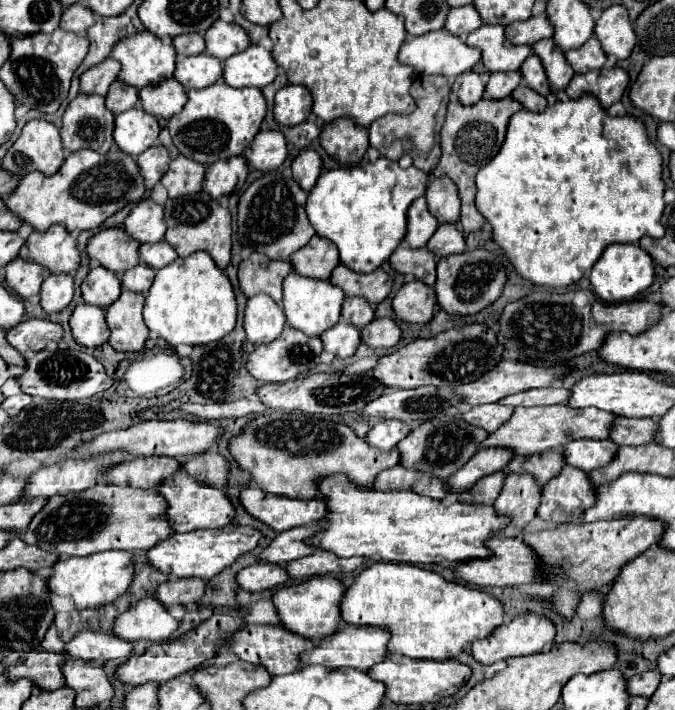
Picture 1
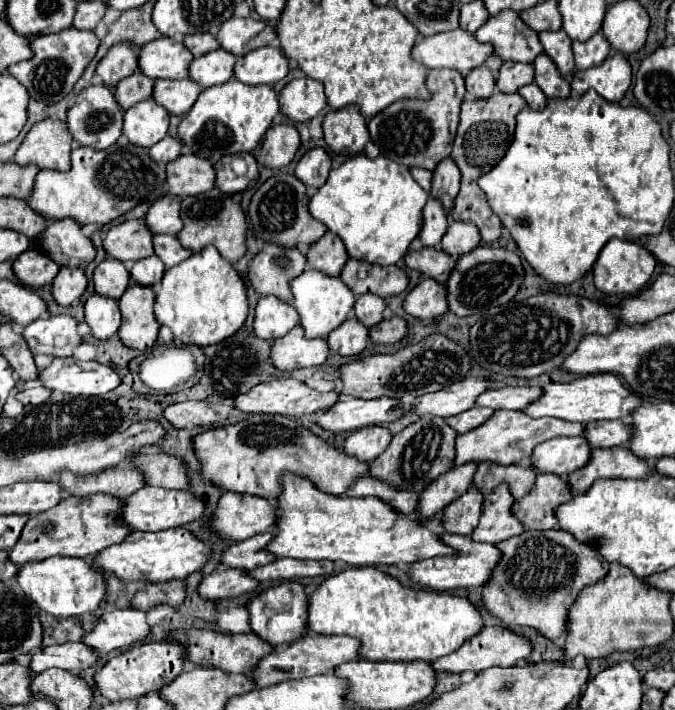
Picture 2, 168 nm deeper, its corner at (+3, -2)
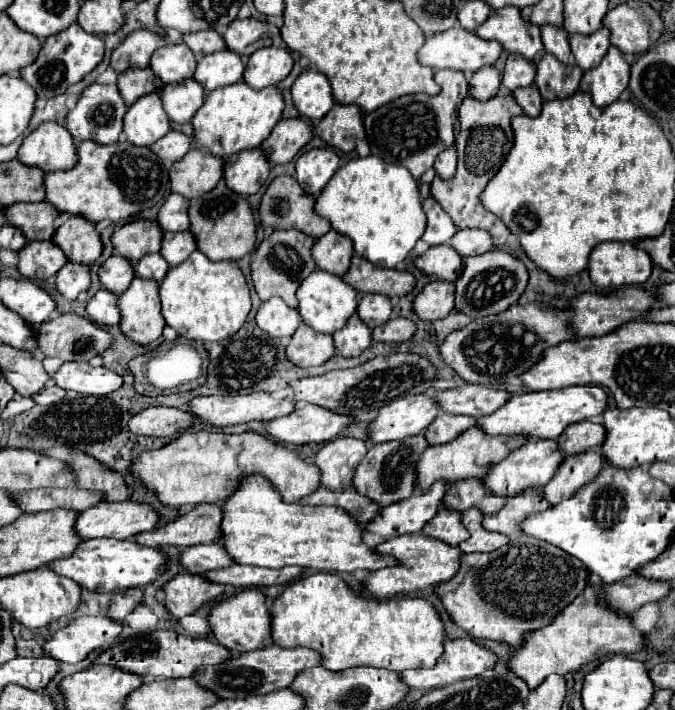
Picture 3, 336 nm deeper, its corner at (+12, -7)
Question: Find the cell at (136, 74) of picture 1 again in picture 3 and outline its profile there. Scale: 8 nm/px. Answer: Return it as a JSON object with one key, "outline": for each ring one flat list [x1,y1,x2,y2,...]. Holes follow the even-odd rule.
{"outline":[[166,45,152,55,150,67,164,83,182,83,192,79,196,57,188,45]]}

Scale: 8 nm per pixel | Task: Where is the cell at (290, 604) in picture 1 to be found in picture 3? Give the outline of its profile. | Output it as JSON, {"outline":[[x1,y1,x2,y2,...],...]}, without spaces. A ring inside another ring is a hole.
{"outline":[[244,589,238,595,226,597,212,607,208,615,208,625,214,639,220,645,228,647,228,651,244,653,260,649,270,641,270,613,266,609,266,597,258,589]]}

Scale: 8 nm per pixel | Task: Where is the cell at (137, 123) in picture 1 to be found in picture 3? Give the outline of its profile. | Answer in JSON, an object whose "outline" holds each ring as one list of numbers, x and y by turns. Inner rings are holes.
{"outline":[[158,93,140,97,128,107,124,117,124,133,134,145,154,145,170,131,170,119,162,107]]}

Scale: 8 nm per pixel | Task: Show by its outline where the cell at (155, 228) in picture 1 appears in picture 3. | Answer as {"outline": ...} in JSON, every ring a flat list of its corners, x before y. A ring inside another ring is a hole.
{"outline":[[172,193,166,199,166,203,160,207,160,213,158,213,160,227,164,231,186,231,190,227,188,207,190,207,190,201,186,197]]}

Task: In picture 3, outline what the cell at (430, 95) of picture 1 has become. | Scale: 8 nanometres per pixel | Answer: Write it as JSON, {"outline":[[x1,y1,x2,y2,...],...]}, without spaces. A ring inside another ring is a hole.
{"outline":[[442,69,436,73,436,83,442,87,440,95,426,95,426,93,414,93,414,95,402,95,382,107,378,107,372,113,366,113,364,127,366,127,366,139,370,143,372,155,408,167,408,171,418,181,426,169,434,165,434,159,440,151,454,145,456,133,456,113,462,103,462,99,468,95,468,81,462,71,454,69]]}

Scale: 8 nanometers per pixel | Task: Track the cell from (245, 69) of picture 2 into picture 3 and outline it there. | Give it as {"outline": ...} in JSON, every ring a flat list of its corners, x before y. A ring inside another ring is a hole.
{"outline":[[266,47,266,49,256,51,248,59,244,81,252,89,264,89,286,79,292,67,294,67,294,59,288,49]]}

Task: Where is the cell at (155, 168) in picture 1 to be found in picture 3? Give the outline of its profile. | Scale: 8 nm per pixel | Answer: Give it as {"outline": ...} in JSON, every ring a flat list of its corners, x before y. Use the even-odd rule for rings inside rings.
{"outline":[[168,131,168,135,164,135,162,139,158,139,152,145,152,151,156,151,156,155,160,155,160,159,164,159,166,165,182,159,192,147,192,137,184,135,182,131]]}

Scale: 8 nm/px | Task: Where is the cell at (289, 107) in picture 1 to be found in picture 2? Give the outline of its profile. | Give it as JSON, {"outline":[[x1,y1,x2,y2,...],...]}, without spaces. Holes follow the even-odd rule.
{"outline":[[297,78,291,80,279,94,281,114,293,122,307,122,315,118,325,106,325,92,323,84,311,78]]}

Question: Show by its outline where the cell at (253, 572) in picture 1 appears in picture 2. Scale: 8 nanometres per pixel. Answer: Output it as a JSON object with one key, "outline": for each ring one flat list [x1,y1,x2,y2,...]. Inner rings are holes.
{"outline":[[227,568,215,570,199,584,199,594,207,600,221,600,221,598,235,598,245,592,253,592,257,588,257,580,249,576,245,570]]}

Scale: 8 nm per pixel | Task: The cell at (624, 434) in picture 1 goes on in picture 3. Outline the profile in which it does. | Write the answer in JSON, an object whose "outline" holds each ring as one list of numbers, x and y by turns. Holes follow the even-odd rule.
{"outline":[[580,421,580,423,572,423,570,427,564,429,564,433,558,439,558,447,560,447,562,455,576,455,588,447,600,447,600,439,604,439,602,425,596,425,590,421]]}

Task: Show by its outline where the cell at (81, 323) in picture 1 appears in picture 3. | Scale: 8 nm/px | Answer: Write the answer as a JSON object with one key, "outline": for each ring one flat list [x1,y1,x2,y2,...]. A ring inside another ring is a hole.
{"outline":[[100,289,88,303,88,317,98,325,118,325,120,323,118,295]]}

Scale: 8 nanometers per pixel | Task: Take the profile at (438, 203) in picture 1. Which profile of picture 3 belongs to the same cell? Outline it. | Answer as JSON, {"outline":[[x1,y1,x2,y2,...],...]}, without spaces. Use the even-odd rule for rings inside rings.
{"outline":[[448,147,444,149,438,157,436,157,436,163,434,163,434,169,436,169,436,175,442,177,442,179,450,179,456,171,456,147]]}

